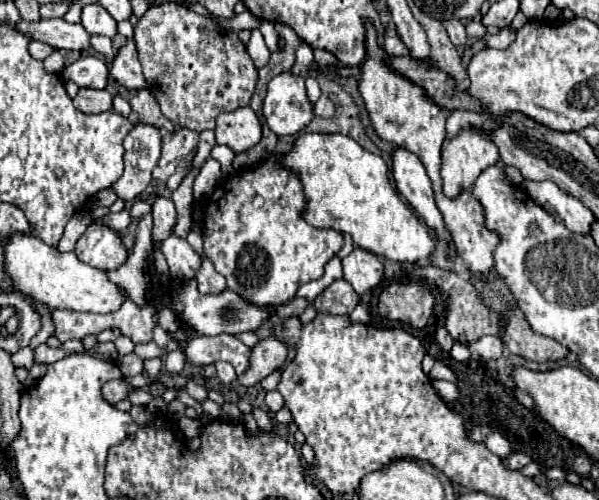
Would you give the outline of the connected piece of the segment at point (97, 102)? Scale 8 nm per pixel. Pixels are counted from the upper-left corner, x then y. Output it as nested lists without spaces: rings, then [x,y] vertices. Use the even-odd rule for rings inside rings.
[[[79,89],[73,103],[83,113],[103,113],[103,111],[111,111],[111,99],[113,97],[107,89],[103,89],[103,91]]]

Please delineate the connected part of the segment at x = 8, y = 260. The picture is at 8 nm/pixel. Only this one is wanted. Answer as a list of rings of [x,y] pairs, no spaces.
[[[13,235],[5,243],[5,271],[21,293],[35,297],[53,309],[111,313],[117,311],[125,299],[121,289],[109,281],[105,271],[81,263],[75,253],[59,253],[35,235]]]

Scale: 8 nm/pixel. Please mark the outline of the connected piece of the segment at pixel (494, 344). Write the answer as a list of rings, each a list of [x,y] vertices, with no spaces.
[[[485,335],[483,339],[475,341],[475,343],[466,344],[469,351],[477,353],[481,359],[485,361],[497,361],[503,353],[503,343],[499,337],[493,337],[493,335]]]

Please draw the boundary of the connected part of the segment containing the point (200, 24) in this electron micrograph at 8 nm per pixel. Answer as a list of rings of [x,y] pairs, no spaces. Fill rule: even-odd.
[[[165,3],[147,9],[147,13],[135,25],[135,43],[139,51],[139,59],[143,65],[143,73],[149,85],[149,91],[161,105],[163,115],[173,121],[173,125],[189,127],[197,133],[215,127],[215,119],[221,113],[235,111],[239,107],[247,107],[257,83],[257,69],[239,41],[237,33],[231,29],[223,29],[217,21],[209,17],[201,17],[191,9],[185,9],[175,3]]]

